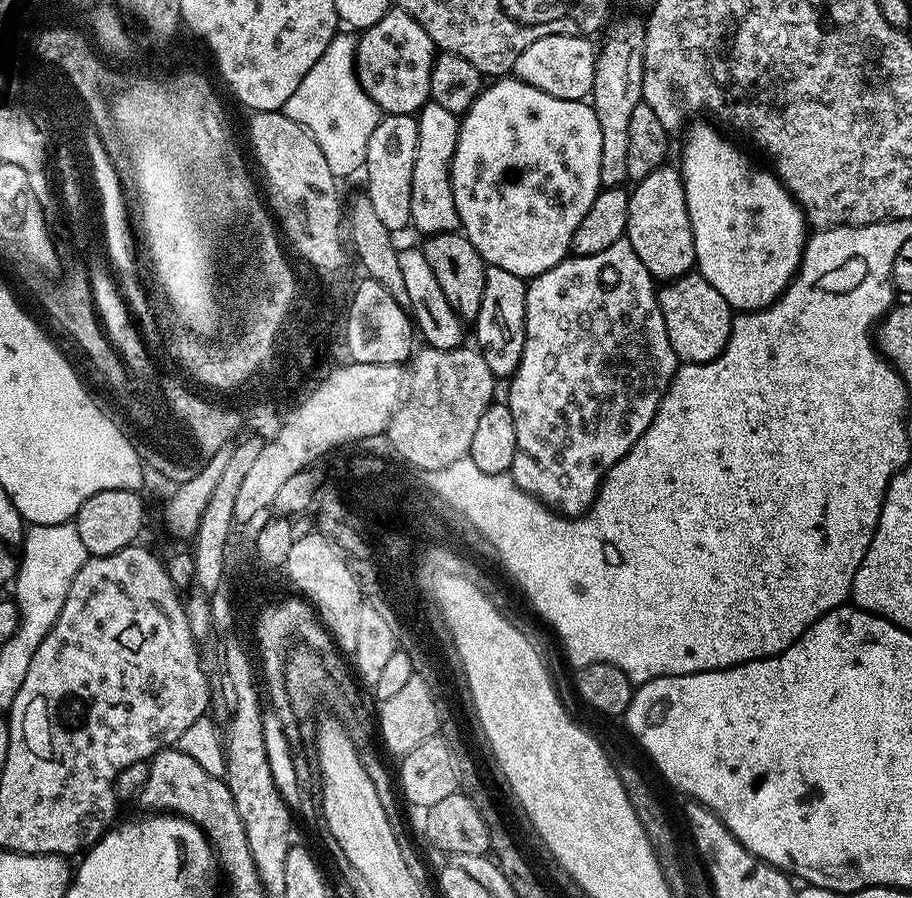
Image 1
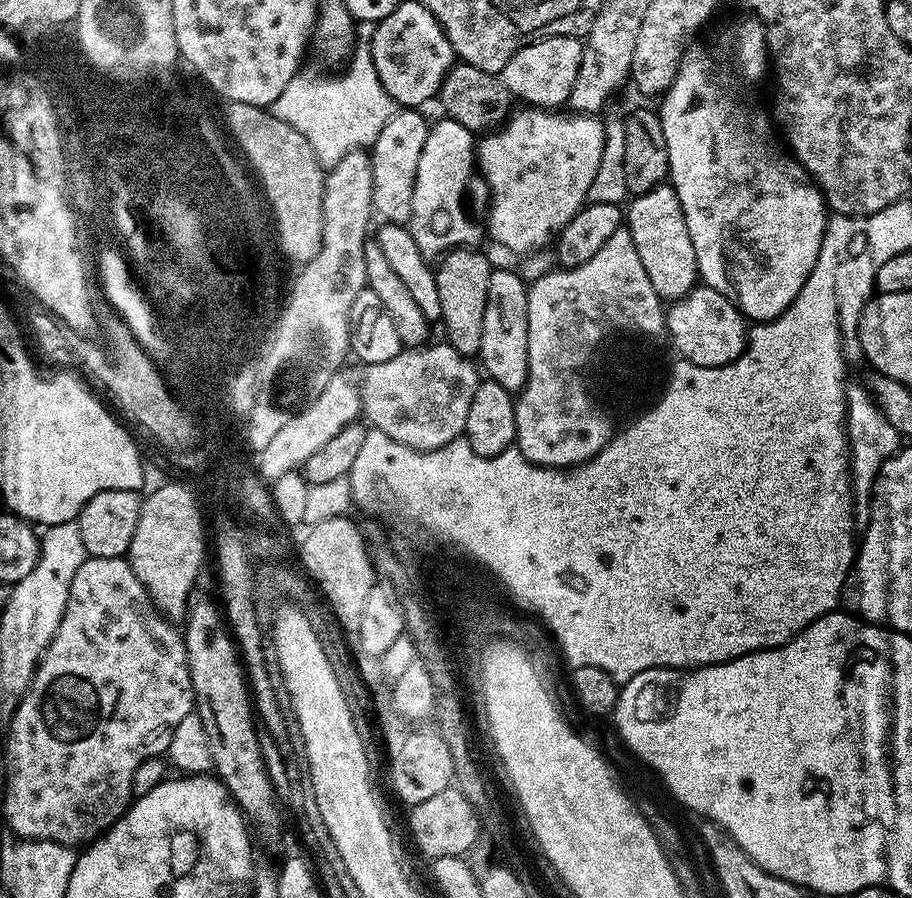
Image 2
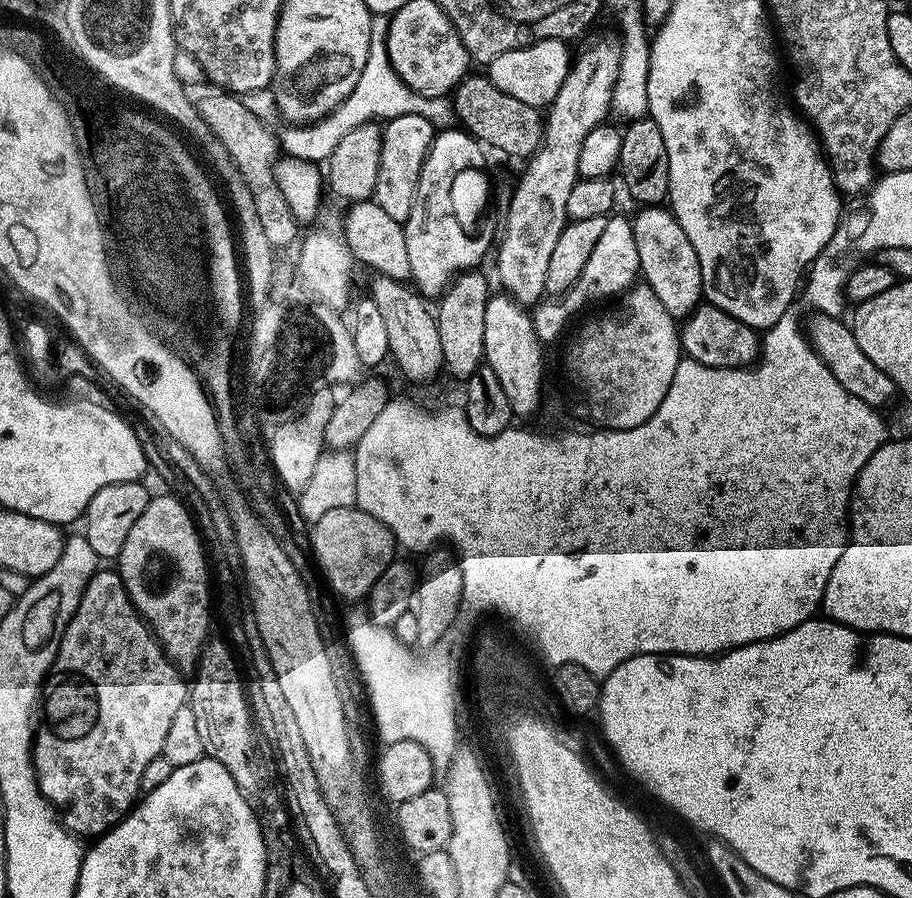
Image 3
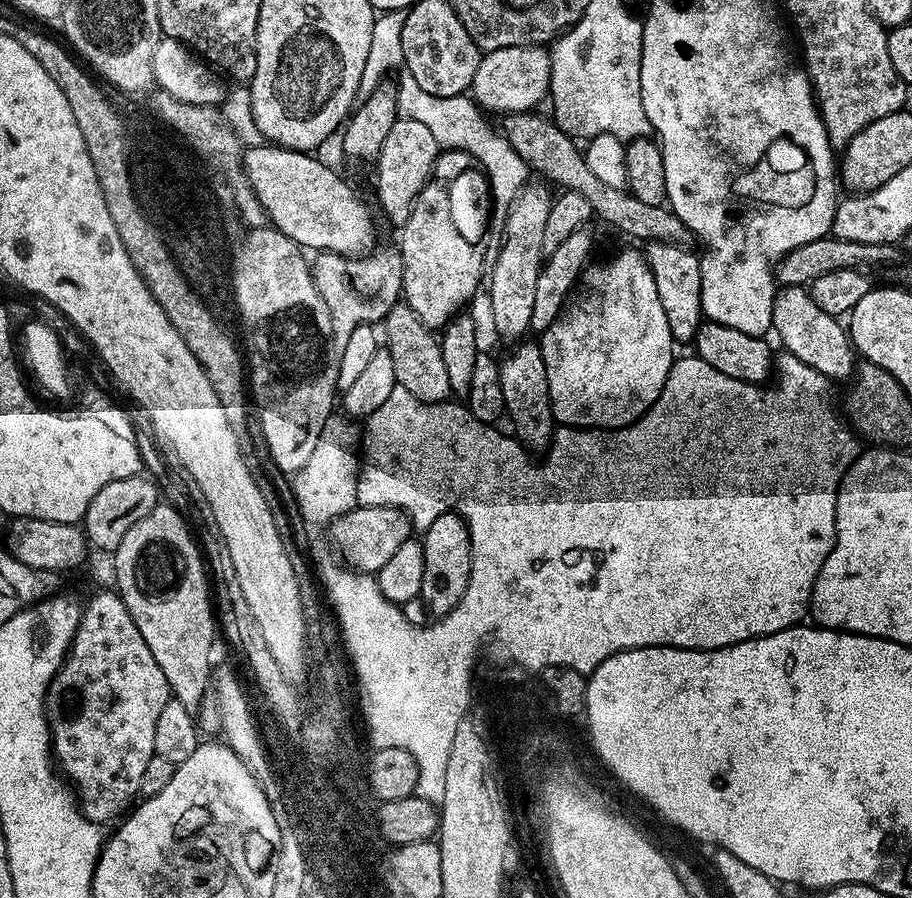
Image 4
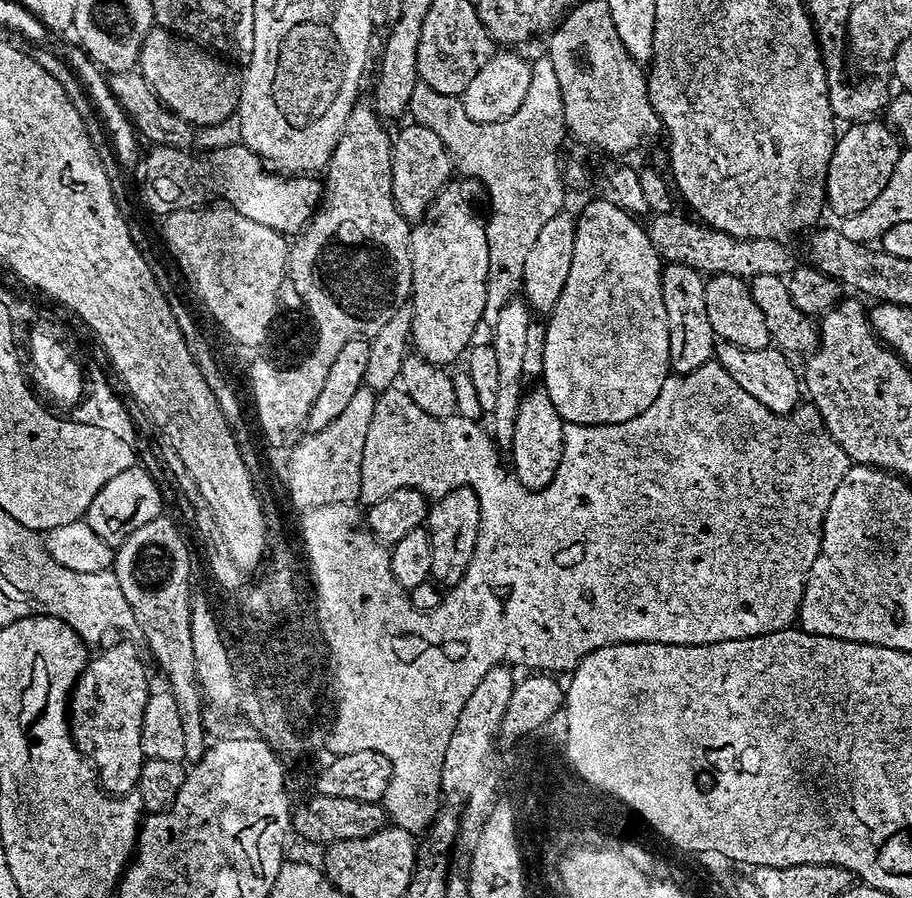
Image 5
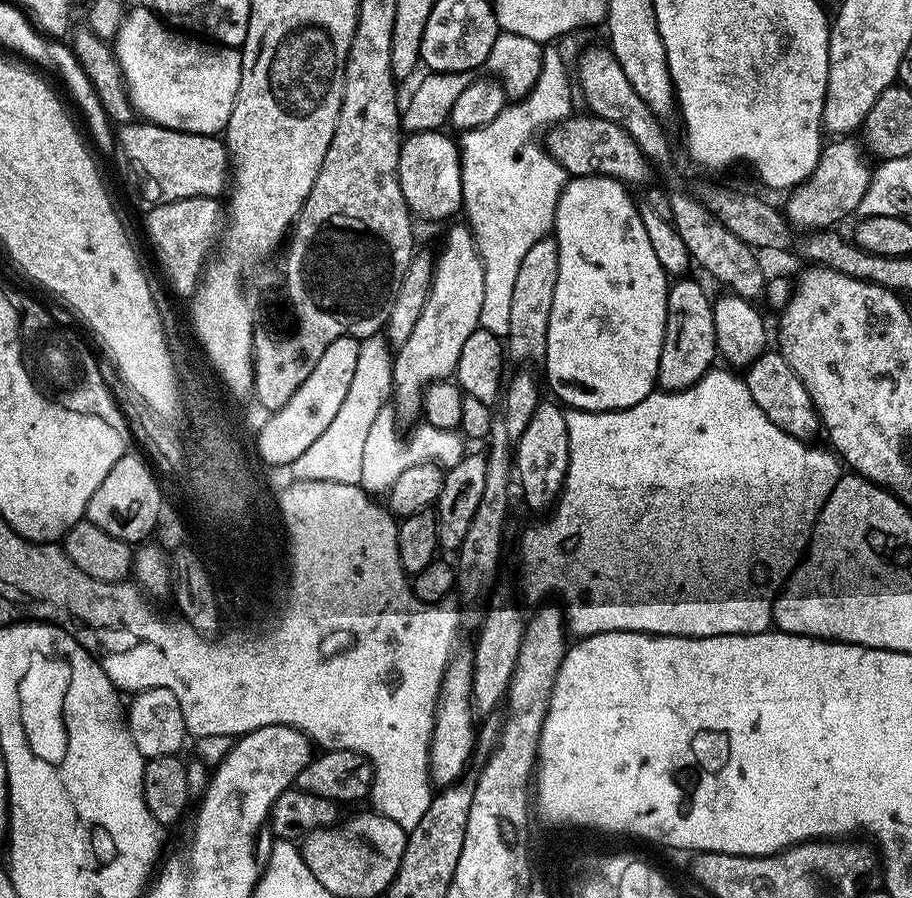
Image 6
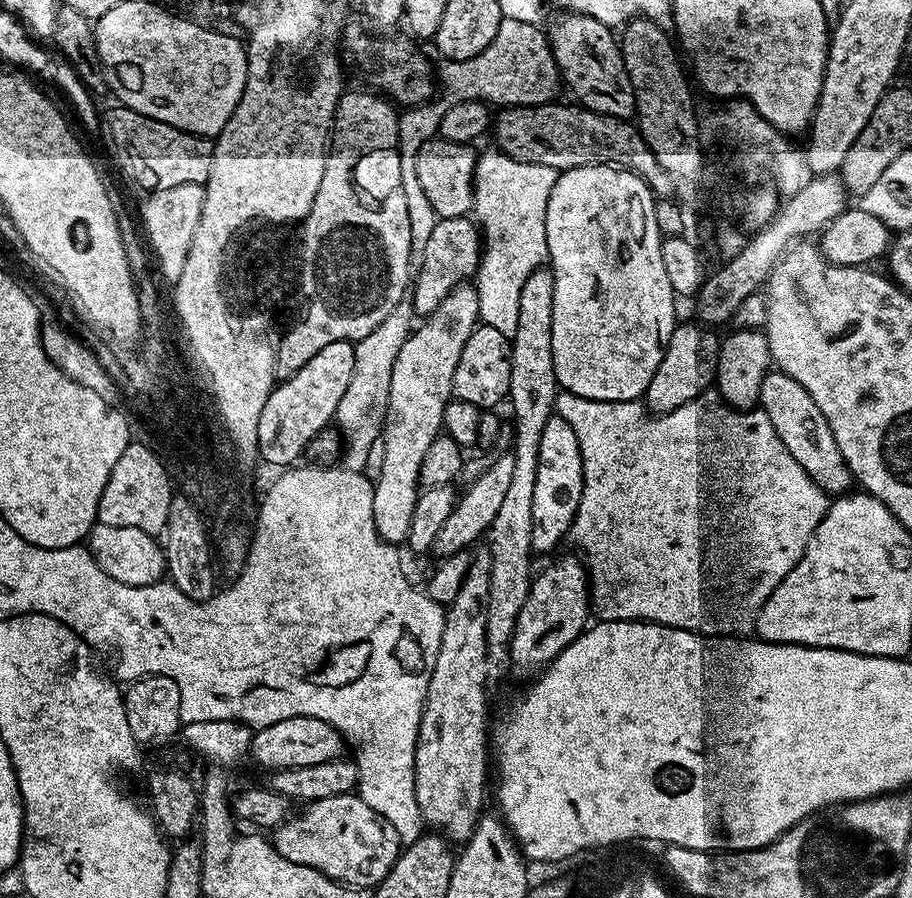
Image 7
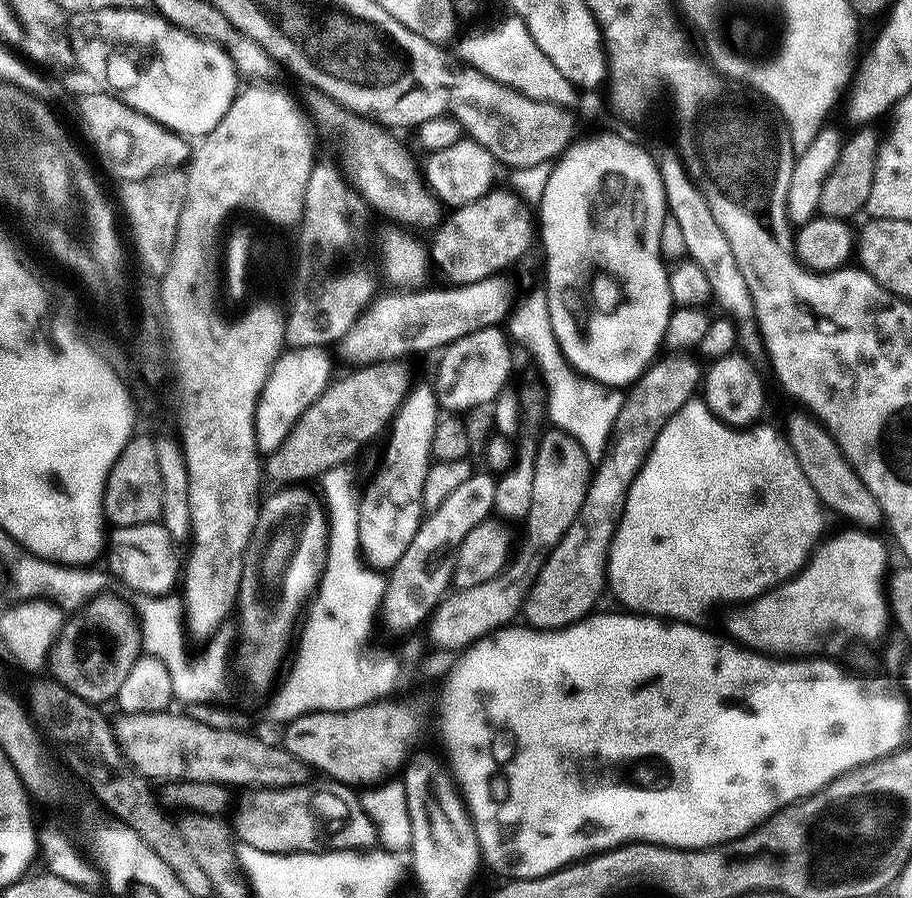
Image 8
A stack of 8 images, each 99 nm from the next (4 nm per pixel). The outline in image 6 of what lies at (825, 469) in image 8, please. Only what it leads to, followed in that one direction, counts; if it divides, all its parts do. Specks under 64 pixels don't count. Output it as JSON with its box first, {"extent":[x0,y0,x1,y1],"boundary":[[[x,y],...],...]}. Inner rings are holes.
{"extent":[746,350,821,442],"boundary":[[[766,350],[753,364],[749,364],[746,369],[746,383],[762,414],[766,414],[766,418],[770,418],[774,426],[786,430],[786,434],[808,442],[813,439],[811,436],[816,431],[818,433],[821,431],[820,416],[812,405],[806,386],[802,386],[798,374],[790,370],[786,358],[781,356],[779,351]]]}

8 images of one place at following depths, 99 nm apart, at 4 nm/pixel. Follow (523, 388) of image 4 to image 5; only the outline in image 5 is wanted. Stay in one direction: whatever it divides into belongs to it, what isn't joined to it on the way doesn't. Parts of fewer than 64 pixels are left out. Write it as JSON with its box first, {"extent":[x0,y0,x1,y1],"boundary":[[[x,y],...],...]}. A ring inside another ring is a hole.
{"extent":[510,386,565,488],"boundary":[[[536,386],[533,392],[525,391],[521,395],[520,409],[514,418],[510,468],[527,488],[545,488],[554,478],[562,462],[565,423],[558,410],[554,410],[554,402],[550,402],[550,394],[543,387]]]}

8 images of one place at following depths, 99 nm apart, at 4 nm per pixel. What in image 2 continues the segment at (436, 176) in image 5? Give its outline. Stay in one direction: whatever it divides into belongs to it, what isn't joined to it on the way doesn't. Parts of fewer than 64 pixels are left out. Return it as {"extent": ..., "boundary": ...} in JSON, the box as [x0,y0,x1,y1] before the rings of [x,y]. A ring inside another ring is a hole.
{"extent":[370,108,430,226],"boundary":[[[400,108],[382,126],[382,134],[370,149],[372,173],[374,174],[374,194],[372,206],[375,215],[385,224],[407,226],[410,214],[414,210],[414,178],[418,178],[418,158],[422,158],[422,146],[426,146],[426,134],[430,120],[423,116],[423,111],[414,108]]]}

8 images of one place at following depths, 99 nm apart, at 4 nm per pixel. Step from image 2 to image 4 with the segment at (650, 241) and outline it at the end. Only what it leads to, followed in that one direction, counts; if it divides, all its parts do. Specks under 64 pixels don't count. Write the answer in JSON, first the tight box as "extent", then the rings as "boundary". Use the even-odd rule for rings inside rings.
{"extent":[643,242,706,345],"boundary":[[[651,242],[643,249],[648,259],[650,270],[654,274],[654,286],[658,286],[658,299],[662,301],[662,310],[666,310],[666,323],[670,326],[673,341],[691,345],[696,339],[700,325],[705,323],[706,317],[702,310],[702,270],[700,269],[700,256],[692,253],[691,247],[683,248],[677,244],[666,242]]]}

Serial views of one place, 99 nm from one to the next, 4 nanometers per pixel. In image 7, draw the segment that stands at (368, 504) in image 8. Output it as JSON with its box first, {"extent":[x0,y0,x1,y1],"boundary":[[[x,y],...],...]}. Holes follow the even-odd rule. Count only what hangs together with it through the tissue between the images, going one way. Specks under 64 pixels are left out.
{"extent":[374,283,478,545],"boundary":[[[471,283],[459,284],[436,307],[434,314],[423,321],[406,338],[405,345],[394,361],[390,377],[387,408],[382,423],[382,466],[375,473],[374,526],[388,544],[403,545],[408,539],[410,518],[414,518],[414,506],[421,487],[420,470],[430,442],[441,435],[442,414],[448,401],[453,399],[452,383],[458,358],[462,358],[462,346],[466,338],[478,327],[478,294]]]}

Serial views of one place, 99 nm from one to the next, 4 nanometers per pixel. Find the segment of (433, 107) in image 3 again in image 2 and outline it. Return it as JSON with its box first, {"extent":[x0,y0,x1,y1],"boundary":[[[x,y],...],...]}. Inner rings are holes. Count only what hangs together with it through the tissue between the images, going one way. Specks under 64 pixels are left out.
{"extent":[270,35,398,170],"boundary":[[[367,35],[355,37],[347,64],[348,69],[337,76],[318,76],[307,70],[298,72],[270,106],[270,111],[282,118],[282,122],[294,126],[297,136],[310,142],[310,150],[314,150],[326,170],[342,162],[346,154],[371,149],[378,134],[382,134],[382,126],[386,126],[398,110],[390,94],[386,94],[378,70],[374,70]]]}

